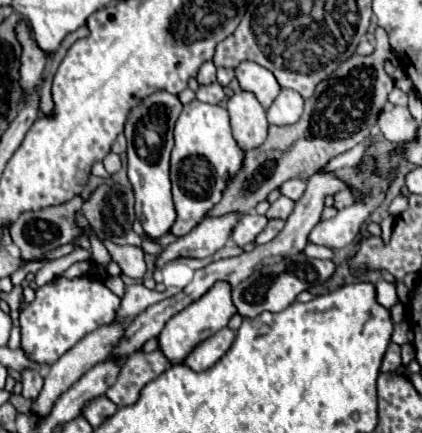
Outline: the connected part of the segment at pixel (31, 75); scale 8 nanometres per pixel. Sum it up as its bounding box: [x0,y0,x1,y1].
[16,22,46,92]

